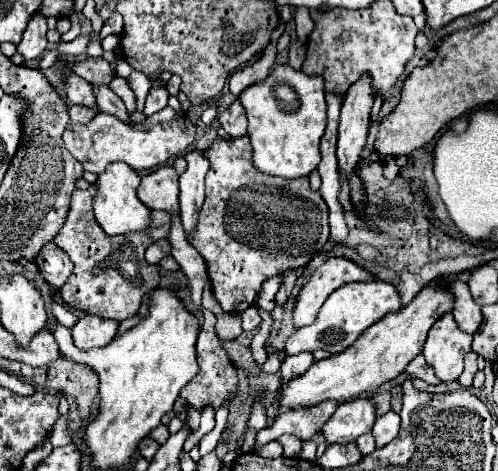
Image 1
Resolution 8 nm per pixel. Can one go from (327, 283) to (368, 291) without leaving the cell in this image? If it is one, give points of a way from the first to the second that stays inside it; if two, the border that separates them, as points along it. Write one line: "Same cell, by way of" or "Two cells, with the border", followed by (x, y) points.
Two cells, with the border (298, 327), (306, 327), (313, 324), (318, 317), (322, 304), (328, 299), (328, 296), (344, 286), (344, 284), (371, 282), (375, 279)

